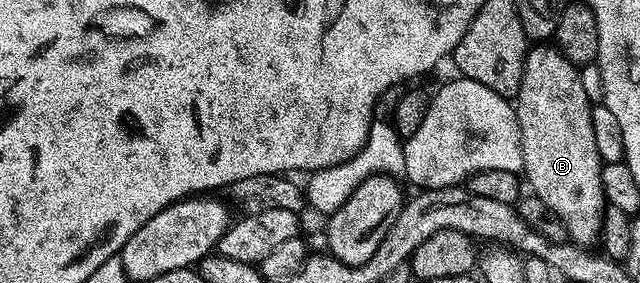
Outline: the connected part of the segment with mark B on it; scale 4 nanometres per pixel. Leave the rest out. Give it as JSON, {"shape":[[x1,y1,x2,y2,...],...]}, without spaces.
{"shape":[[536,44,524,57,522,84,514,99,518,128,522,136,523,177,532,185,531,193,542,200,545,211,559,221,563,233,578,246,591,247,599,239,604,219,604,193,602,192,602,168,598,156,598,144,594,144,591,102,582,88,577,66,555,44]]}

